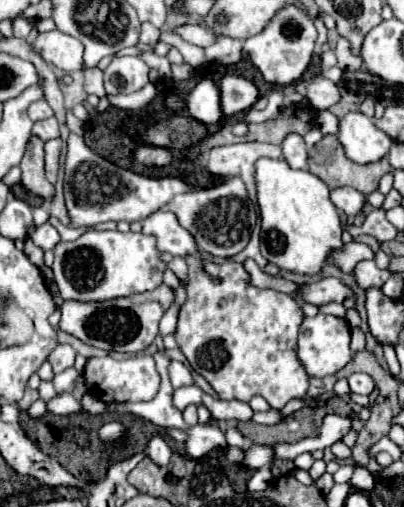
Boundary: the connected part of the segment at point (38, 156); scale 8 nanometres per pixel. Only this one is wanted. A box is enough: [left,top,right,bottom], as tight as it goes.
[21,136,55,200]

